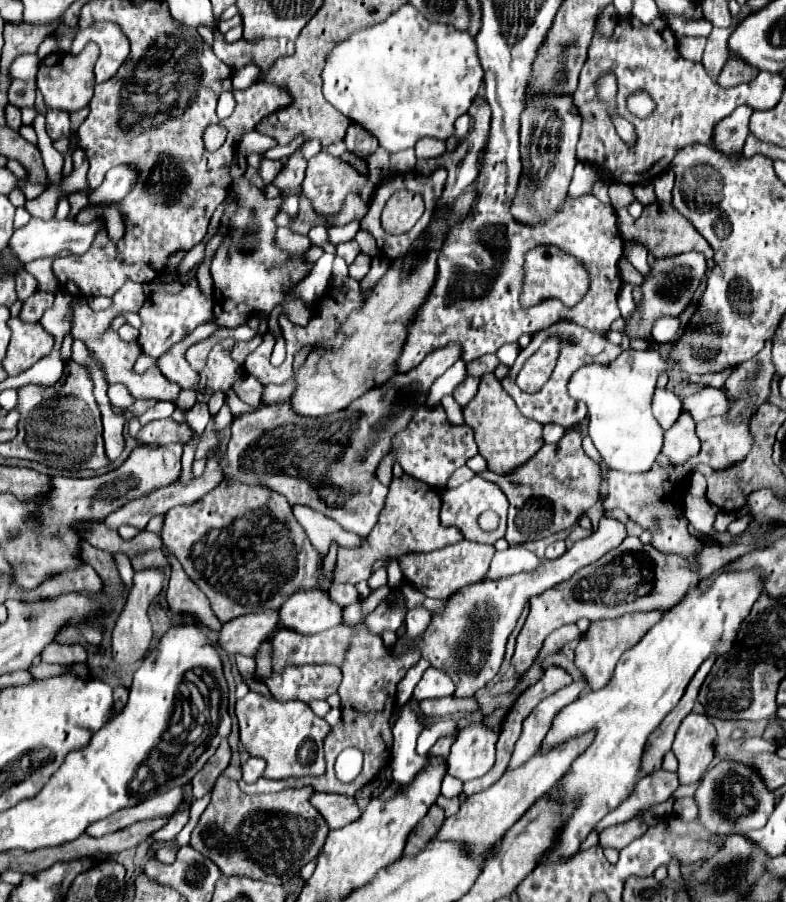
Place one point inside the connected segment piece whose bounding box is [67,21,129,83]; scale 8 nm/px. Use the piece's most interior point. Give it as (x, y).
(113, 46)

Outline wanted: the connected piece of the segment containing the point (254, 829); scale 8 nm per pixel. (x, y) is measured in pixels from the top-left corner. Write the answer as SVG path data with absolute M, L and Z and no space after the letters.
M223 741L191 781L195 799L213 789L211 803L201 813L201 819L191 833L191 847L217 863L223 875L245 875L249 879L283 885L295 877L303 865L317 857L329 833L325 819L309 803L313 789L303 787L271 795L247 795L237 787L237 781L219 777L229 765L229 759L231 751L227 741Z

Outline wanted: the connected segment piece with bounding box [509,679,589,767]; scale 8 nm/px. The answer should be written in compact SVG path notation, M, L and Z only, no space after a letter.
M579 679L577 683L571 683L565 689L559 689L555 695L543 699L535 707L535 711L531 711L531 715L523 723L523 733L521 733L517 745L515 745L515 751L513 751L513 757L511 757L509 767L523 765L533 753L537 753L541 749L541 741L545 739L547 731L551 729L555 715L567 703L573 703L587 687L589 687L587 681L585 679Z

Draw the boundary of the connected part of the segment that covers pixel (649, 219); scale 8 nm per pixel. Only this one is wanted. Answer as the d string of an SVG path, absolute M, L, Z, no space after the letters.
M655 201L655 203L651 203L643 209L639 219L633 219L627 213L627 209L617 209L617 223L619 223L619 231L621 231L625 241L641 243L655 259L681 255L681 253L687 253L687 251L693 251L693 249L703 253L707 259L711 259L709 243L699 235L699 231L691 223L687 223L687 219L671 203Z

